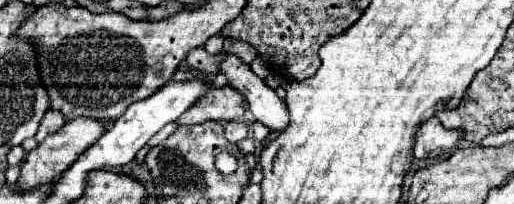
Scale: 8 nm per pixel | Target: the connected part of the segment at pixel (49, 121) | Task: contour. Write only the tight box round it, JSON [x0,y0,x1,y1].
[34,109,64,143]

